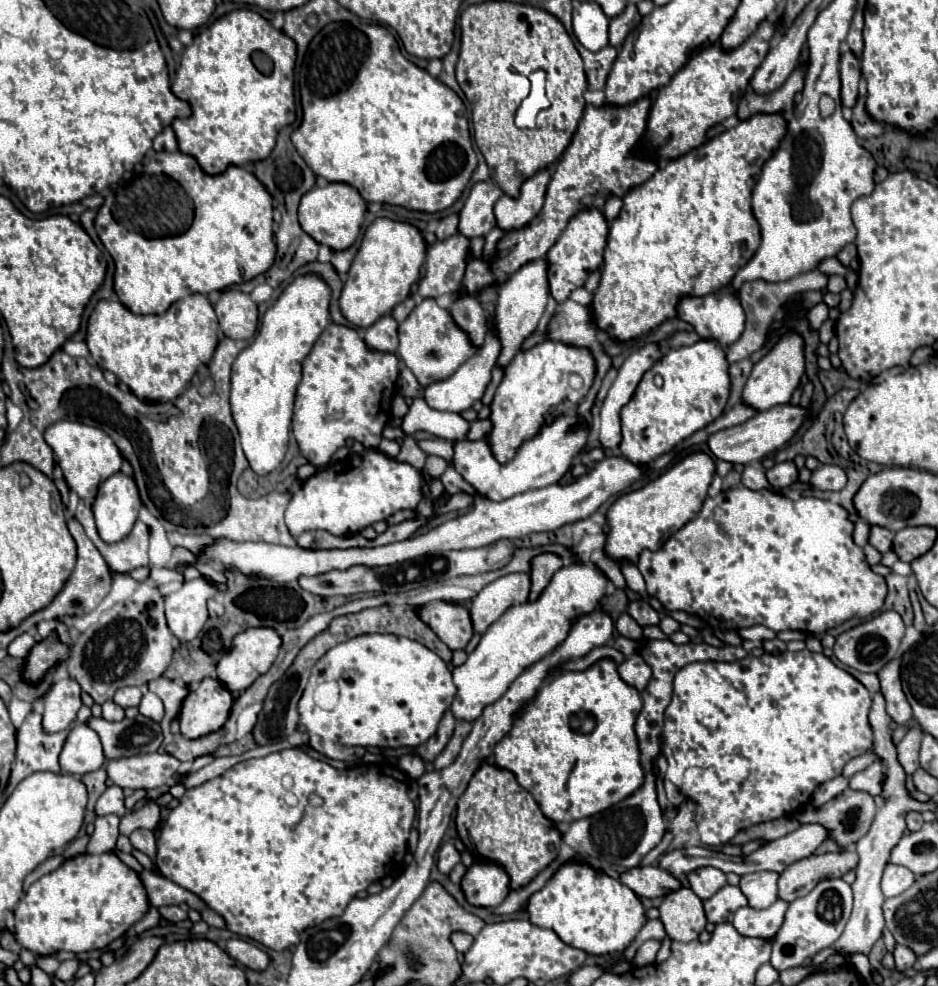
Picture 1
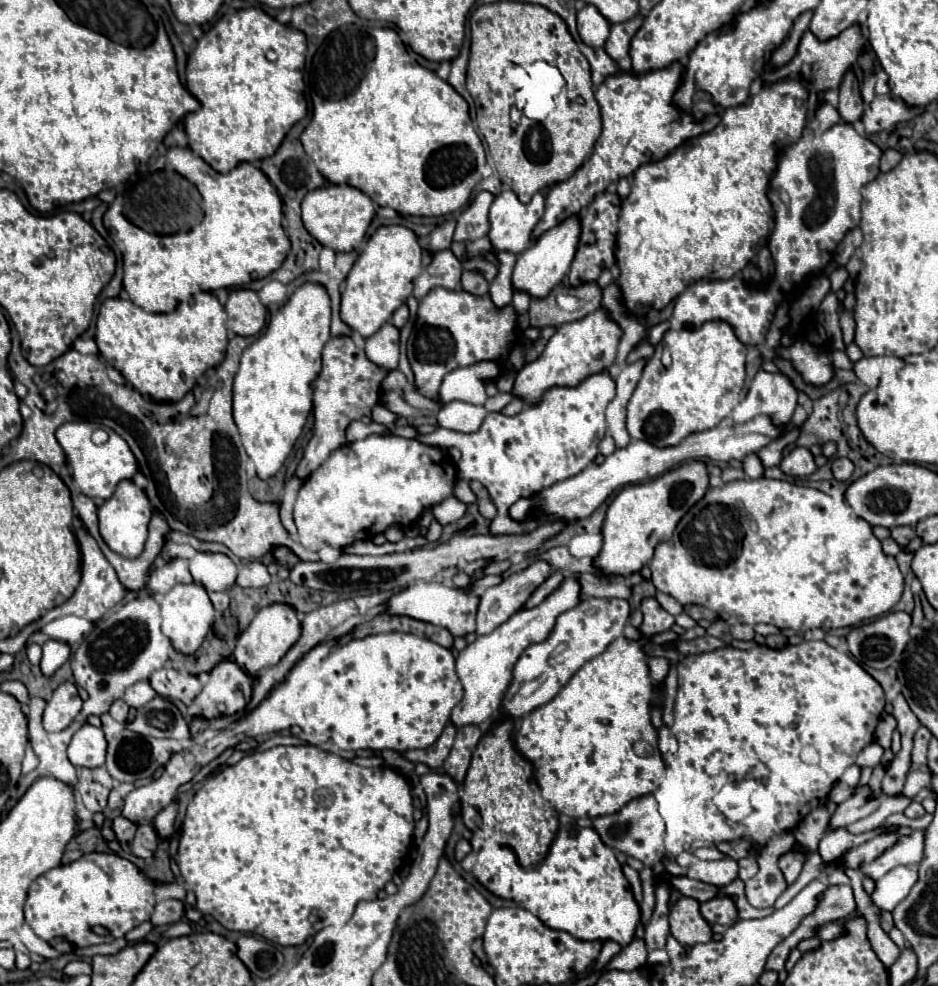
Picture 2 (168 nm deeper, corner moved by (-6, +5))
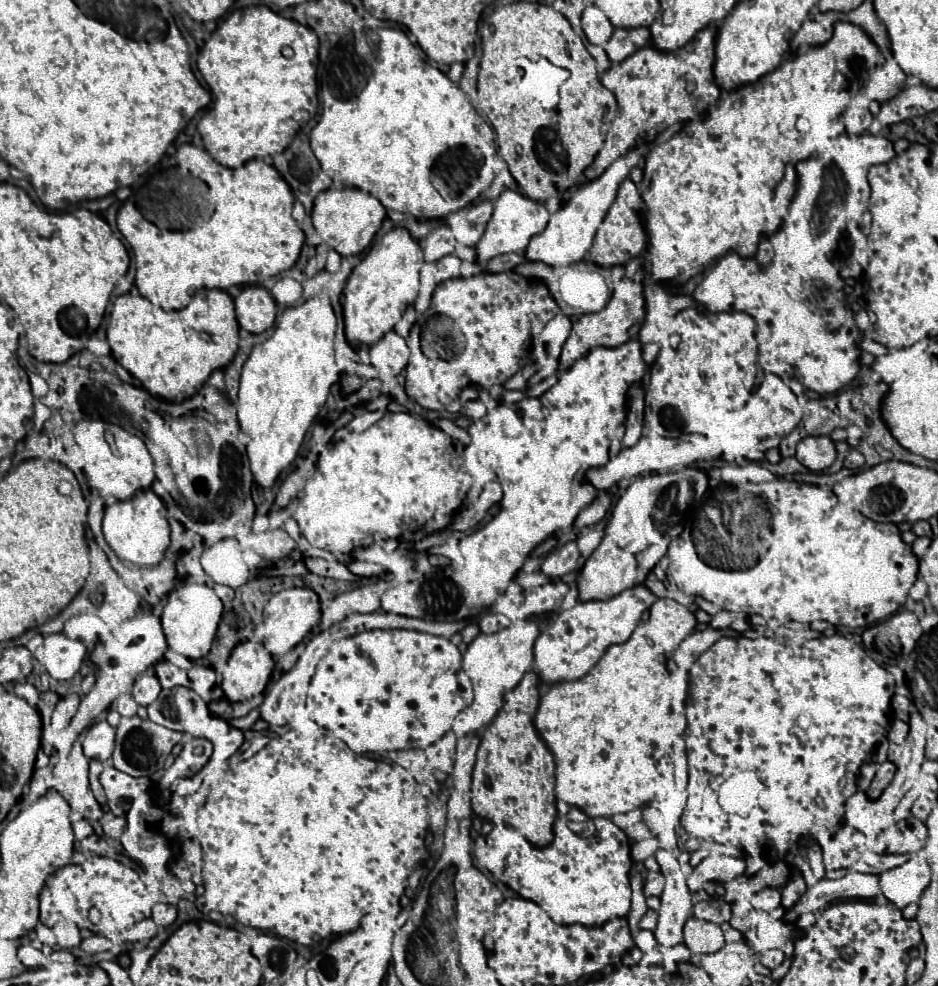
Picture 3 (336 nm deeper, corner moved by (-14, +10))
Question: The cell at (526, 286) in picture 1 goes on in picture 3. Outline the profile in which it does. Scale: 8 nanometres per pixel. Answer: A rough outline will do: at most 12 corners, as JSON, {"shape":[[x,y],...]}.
{"shape":[[641,146],[571,190],[525,260],[559,268],[587,258],[599,222]]}

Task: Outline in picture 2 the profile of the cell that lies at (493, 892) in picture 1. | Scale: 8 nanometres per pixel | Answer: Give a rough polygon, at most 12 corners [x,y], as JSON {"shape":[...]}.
{"shape":[[561,825],[541,867],[511,847],[461,865],[549,929],[633,941],[639,905],[595,829]]}

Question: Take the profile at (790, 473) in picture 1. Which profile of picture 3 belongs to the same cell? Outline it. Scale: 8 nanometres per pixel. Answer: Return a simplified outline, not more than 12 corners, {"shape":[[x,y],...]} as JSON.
{"shape":[[805,436],[795,458],[813,472],[829,468],[837,456],[825,436]]}

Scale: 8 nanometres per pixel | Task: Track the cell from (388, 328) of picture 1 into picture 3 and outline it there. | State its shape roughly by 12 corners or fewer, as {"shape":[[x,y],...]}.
{"shape":[[395,330],[371,346],[381,376],[397,376],[409,362],[409,346]]}

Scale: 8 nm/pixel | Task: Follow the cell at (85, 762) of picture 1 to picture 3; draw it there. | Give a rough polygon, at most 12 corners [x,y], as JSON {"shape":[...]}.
{"shape":[[97,720],[83,732],[83,754],[107,762],[115,730]]}

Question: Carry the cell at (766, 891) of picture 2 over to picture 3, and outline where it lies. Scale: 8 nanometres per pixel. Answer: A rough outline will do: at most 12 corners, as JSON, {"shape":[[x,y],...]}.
{"shape":[[763,888],[751,898],[757,910],[781,904],[781,888]]}

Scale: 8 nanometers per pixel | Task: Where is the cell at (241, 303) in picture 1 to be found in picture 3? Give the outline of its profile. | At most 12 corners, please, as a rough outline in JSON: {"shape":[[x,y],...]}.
{"shape":[[245,286],[235,312],[247,332],[265,332],[277,304],[261,286]]}

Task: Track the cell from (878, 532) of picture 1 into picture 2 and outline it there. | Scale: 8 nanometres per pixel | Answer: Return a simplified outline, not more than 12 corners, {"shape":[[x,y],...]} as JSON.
{"shape":[[898,526],[891,529],[891,537],[907,547],[915,537],[911,526]]}

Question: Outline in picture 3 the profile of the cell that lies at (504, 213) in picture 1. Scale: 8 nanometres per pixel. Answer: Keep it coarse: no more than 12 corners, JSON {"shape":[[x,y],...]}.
{"shape":[[515,190],[495,200],[479,264],[527,248],[549,210]]}

